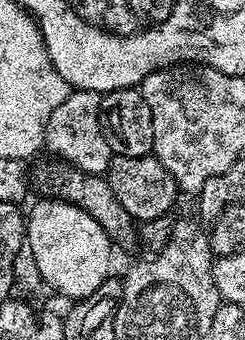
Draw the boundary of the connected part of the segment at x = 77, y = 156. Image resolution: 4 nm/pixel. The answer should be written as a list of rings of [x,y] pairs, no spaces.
[[[88,89],[68,92],[66,99],[53,111],[53,115],[49,115],[42,144],[47,145],[49,152],[55,153],[51,155],[72,165],[74,169],[80,169],[83,173],[103,175],[107,172],[113,154],[105,139],[105,133],[101,131],[99,98],[100,94]]]

